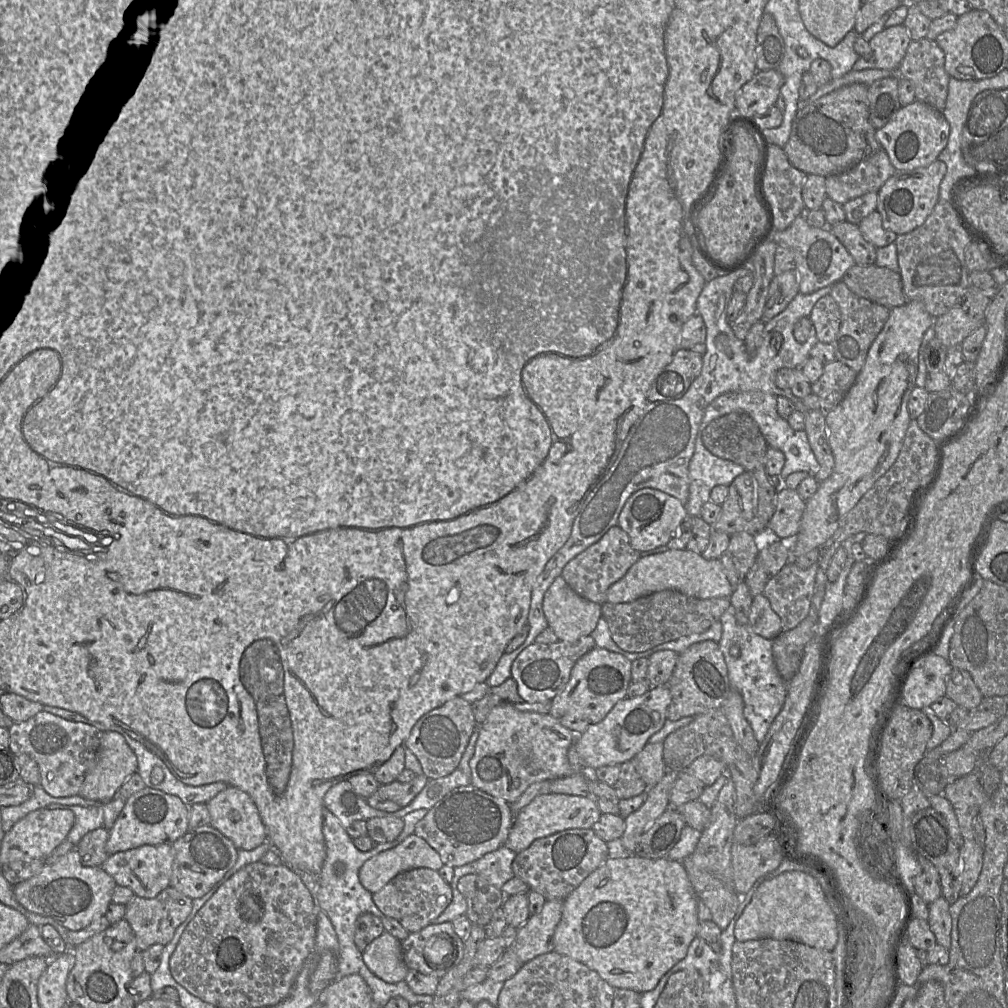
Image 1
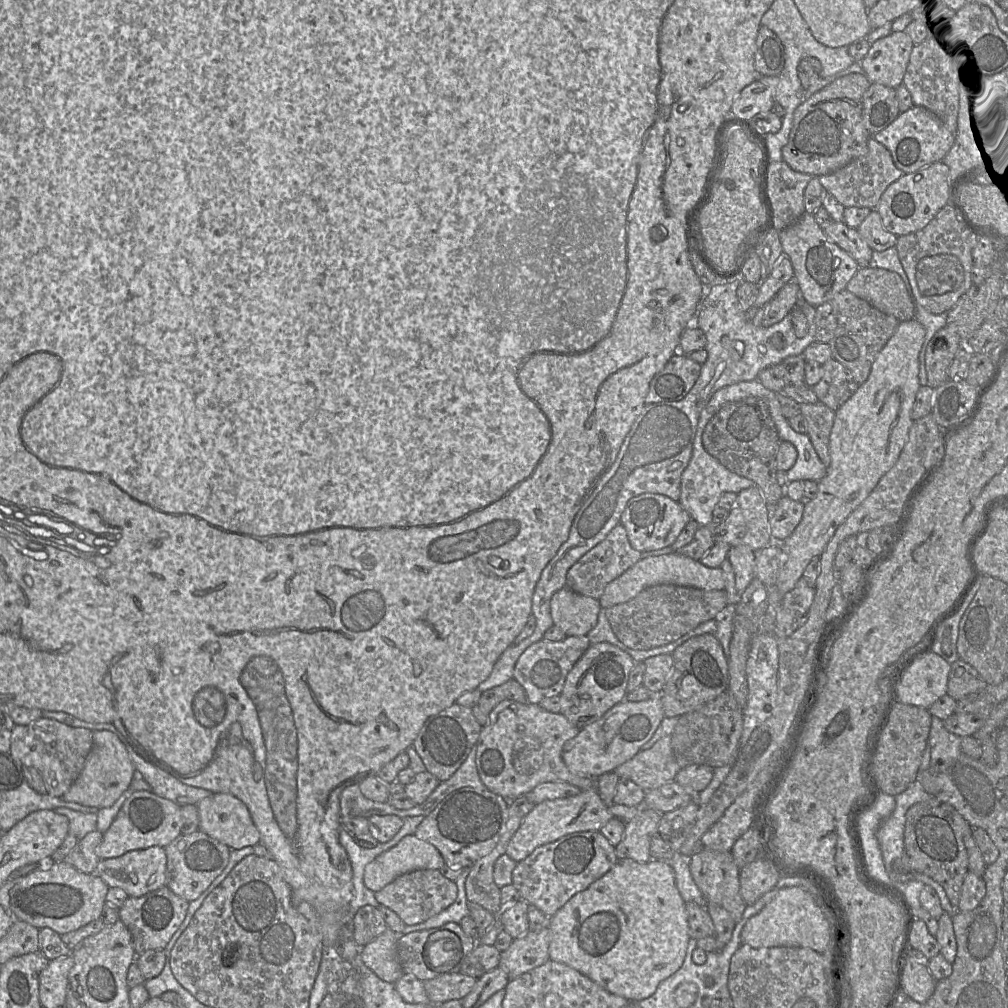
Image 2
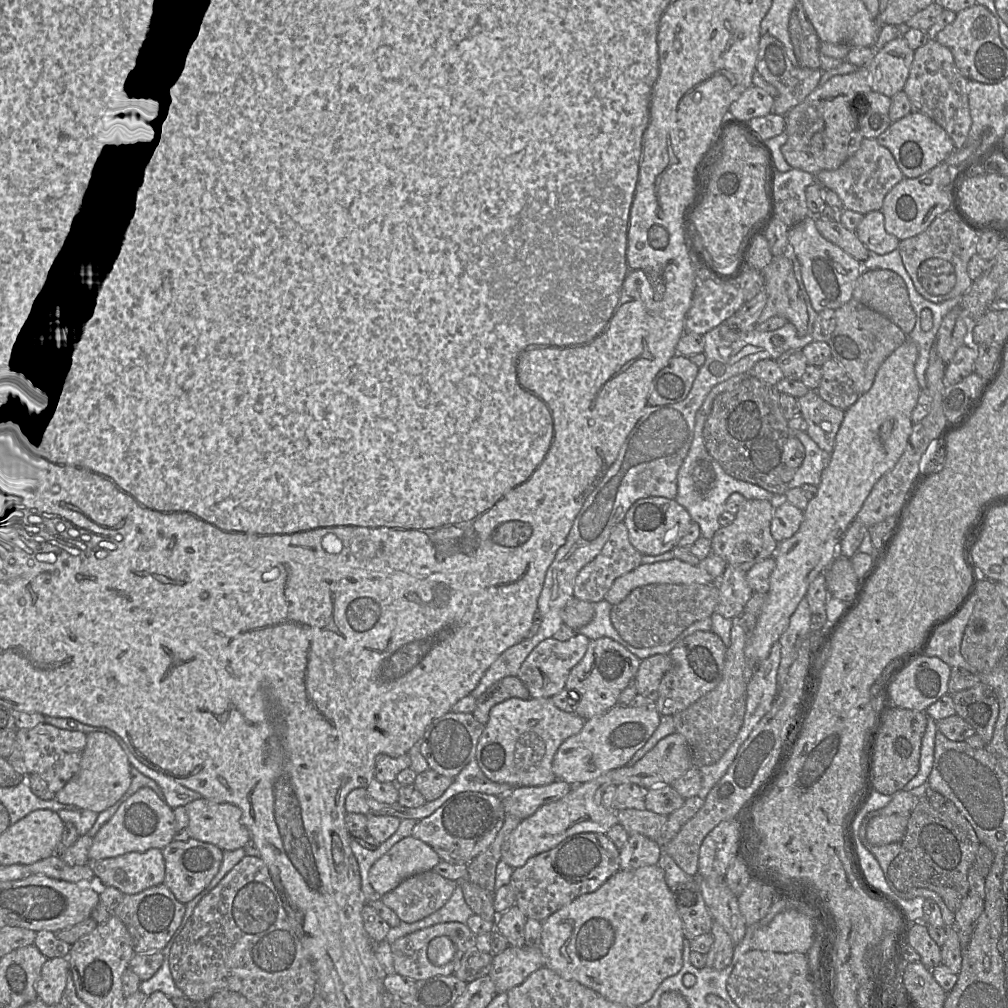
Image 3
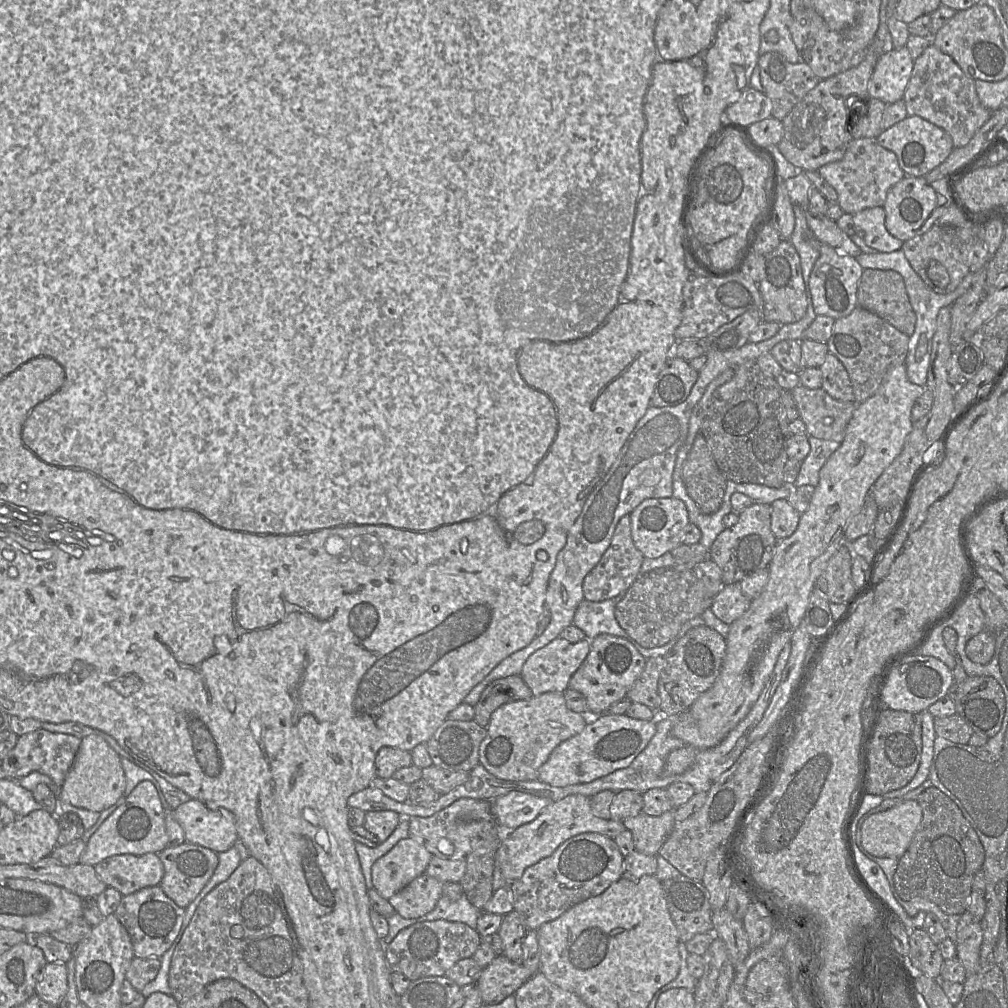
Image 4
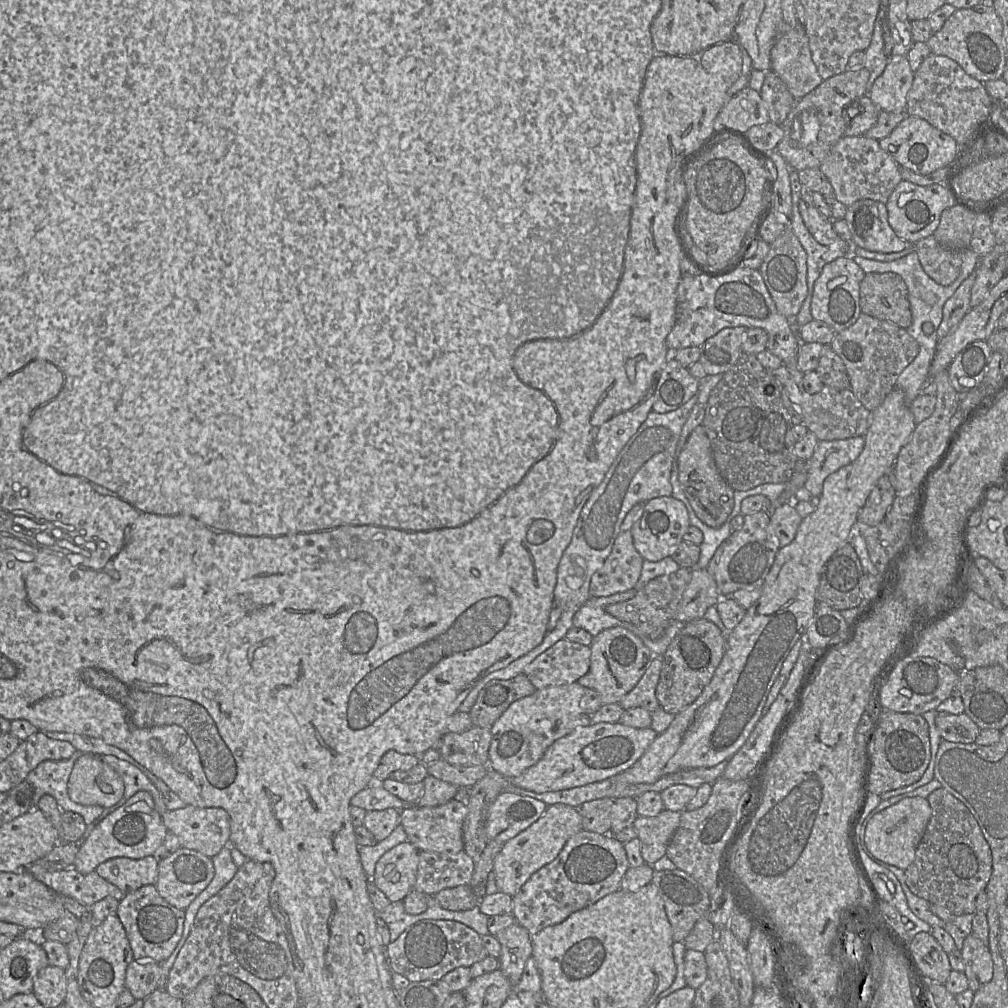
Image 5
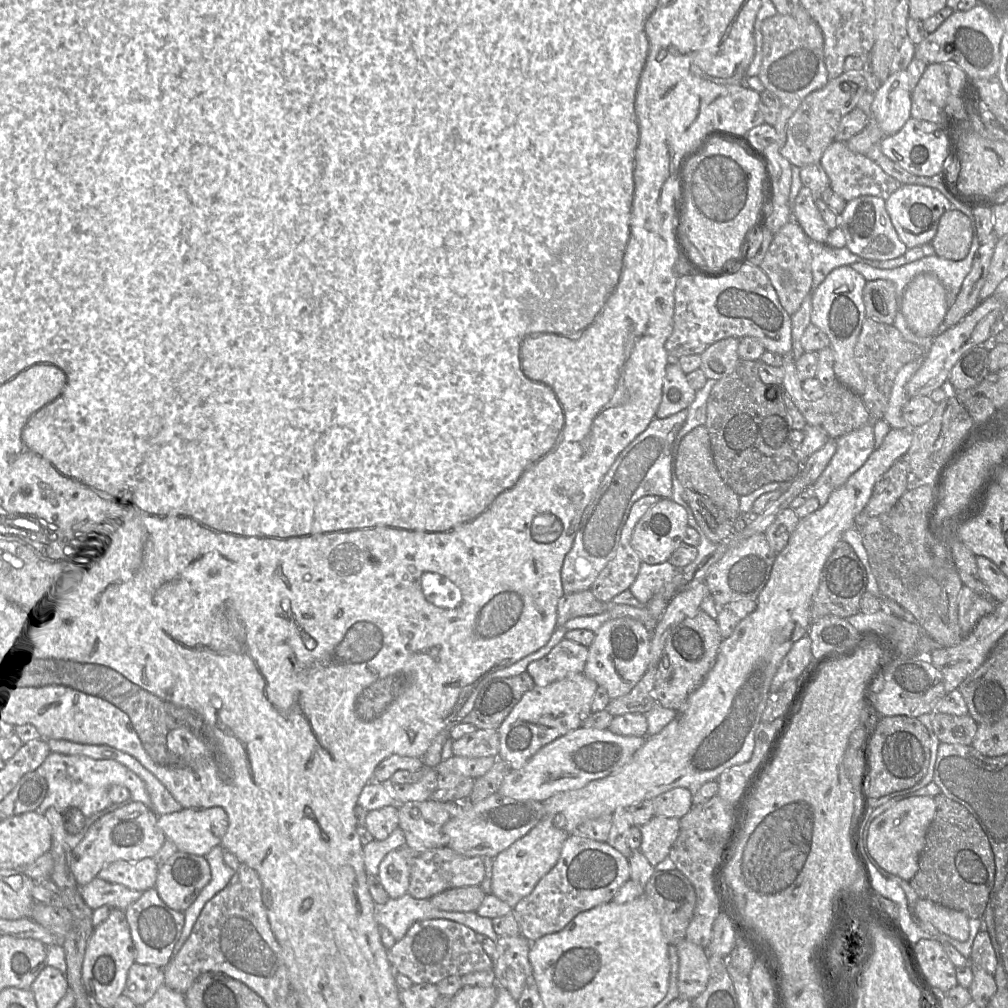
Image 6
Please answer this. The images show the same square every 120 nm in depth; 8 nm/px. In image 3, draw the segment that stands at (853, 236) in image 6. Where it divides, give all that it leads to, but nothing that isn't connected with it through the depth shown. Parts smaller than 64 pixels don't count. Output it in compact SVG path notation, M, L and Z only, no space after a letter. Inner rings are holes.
M881 210L864 215L855 232L870 252L885 255L898 249L900 240L886 231Z

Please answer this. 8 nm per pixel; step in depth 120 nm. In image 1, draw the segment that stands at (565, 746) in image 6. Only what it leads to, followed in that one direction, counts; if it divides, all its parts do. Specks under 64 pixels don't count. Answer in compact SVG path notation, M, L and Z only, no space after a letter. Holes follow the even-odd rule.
M668 685L651 687L643 695L619 700L602 721L590 725L583 733L576 734L575 748L585 769L595 770L631 760L648 743L650 736L663 727L670 703L671 692Z

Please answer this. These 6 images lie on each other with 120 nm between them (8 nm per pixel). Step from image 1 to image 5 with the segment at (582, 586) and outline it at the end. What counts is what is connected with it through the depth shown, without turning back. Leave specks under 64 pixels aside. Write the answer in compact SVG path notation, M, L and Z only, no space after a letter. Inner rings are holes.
M637 504L625 516L611 553L603 566L591 577L590 597L606 597L631 589L636 590L643 558L634 548L632 526L643 507L644 504Z

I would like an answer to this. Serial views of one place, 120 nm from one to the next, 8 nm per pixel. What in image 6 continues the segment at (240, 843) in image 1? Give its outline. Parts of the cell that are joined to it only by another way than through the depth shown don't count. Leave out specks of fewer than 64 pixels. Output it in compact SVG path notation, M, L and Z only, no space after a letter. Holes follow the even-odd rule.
M220 806L206 809L182 808L177 812L158 815L157 822L166 838L172 841L179 851L205 856L215 846L220 846L228 829L228 814Z

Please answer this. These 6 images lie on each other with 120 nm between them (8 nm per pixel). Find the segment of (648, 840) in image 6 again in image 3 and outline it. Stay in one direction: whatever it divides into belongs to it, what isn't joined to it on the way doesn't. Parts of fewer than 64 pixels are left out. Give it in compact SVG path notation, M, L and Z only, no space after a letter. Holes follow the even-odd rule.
M623 809L616 811L618 823L630 834L642 834L659 844L659 836L667 822L667 816L647 809Z

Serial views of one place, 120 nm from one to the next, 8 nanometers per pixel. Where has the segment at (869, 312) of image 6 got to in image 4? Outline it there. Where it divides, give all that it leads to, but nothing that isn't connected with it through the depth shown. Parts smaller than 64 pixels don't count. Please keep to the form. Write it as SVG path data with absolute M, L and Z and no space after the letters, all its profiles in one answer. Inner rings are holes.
M864 269L857 289L858 306L911 336L916 315L906 293L905 280L894 270Z

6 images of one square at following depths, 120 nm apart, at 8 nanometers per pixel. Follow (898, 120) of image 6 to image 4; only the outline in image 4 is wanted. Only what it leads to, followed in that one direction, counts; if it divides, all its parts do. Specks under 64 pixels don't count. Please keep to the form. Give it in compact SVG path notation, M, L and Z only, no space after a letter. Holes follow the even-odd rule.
M906 46L883 52L869 81L868 98L876 98L886 104L903 99L913 64L914 60Z

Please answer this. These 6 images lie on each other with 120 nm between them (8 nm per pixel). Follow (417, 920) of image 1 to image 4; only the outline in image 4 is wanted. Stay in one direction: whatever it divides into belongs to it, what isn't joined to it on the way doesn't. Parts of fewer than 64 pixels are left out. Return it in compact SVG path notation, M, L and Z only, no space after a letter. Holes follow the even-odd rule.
M422 874L389 898L388 901L403 918L419 918L436 907L443 895L443 887L443 882L427 874Z

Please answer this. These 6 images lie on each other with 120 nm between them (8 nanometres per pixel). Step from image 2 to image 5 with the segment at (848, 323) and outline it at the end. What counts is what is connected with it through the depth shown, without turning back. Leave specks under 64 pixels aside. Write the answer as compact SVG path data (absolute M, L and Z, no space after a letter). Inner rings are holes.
M864 313L850 327L836 332L829 346L846 367L851 391L869 411L880 406L896 388L897 378L919 353L918 342L906 329Z

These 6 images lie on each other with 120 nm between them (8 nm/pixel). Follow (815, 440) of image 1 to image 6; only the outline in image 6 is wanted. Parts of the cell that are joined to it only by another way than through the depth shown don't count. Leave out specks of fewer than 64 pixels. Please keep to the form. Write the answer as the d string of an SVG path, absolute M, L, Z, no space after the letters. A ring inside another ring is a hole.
M808 294L797 312L791 315L792 348L788 353L783 355L782 368L784 369L784 379L782 385L786 390L786 393L804 416L807 425L822 428L829 438L837 439L838 437L848 434L871 422L871 416L867 411L861 396L852 392L838 381L835 381L828 386L824 386L824 394L817 400L810 401L803 396L803 381L798 377L797 362L805 352L801 345L801 339L807 326L811 324L811 309L812 294Z

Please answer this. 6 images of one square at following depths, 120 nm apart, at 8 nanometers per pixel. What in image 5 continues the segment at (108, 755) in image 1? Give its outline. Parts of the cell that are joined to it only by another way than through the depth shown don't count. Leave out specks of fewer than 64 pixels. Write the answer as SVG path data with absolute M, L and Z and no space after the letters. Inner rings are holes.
M83 753L76 760L68 780L68 795L75 803L108 808L122 799L123 779L101 756Z

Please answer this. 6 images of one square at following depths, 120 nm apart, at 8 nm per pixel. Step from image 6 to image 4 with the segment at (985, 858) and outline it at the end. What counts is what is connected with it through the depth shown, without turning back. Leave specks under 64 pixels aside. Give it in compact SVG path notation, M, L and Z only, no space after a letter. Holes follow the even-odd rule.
M932 786L926 789L919 795L918 803L922 807L923 818L909 848L898 859L894 884L889 883L891 891L893 895L898 894L905 901L912 899L930 901L948 915L964 914L968 910L974 876L985 861L984 847L958 805L938 788Z

